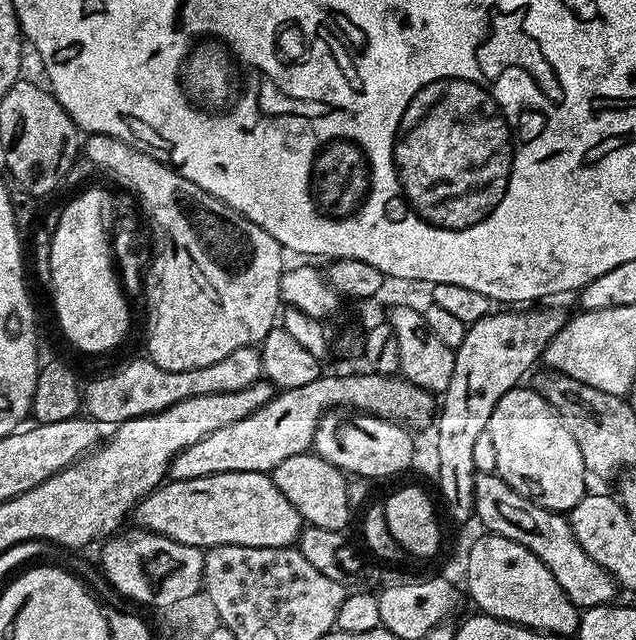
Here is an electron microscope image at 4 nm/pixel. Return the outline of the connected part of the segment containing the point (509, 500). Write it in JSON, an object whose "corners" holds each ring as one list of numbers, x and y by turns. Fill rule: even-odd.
{"corners":[[479,471,474,476,474,515,489,534,508,537,508,541,516,541,516,545,524,545,528,553,540,557,575,607,585,609,615,602,614,594,620,591,618,584,592,561,592,557,588,557,588,553,584,553,584,549,580,549,580,541,576,541,565,514,528,501,528,497,516,493,516,489,509,487,497,473]]}

